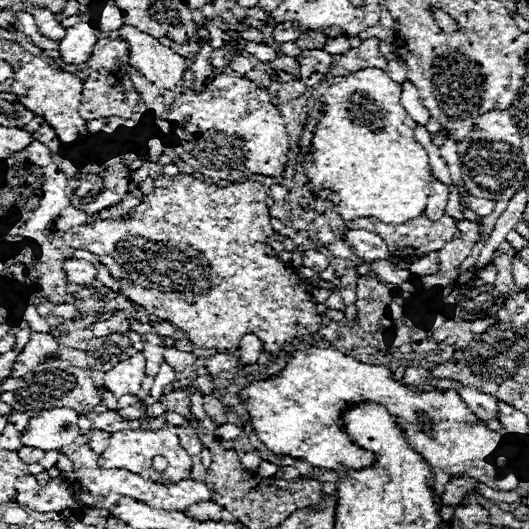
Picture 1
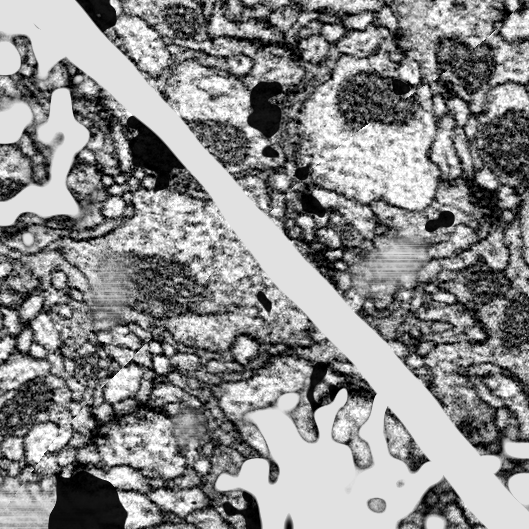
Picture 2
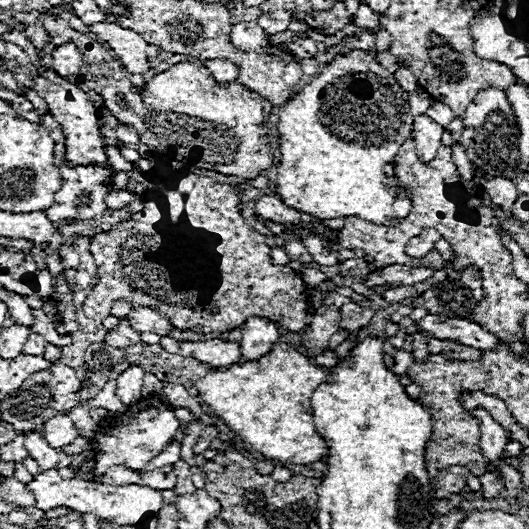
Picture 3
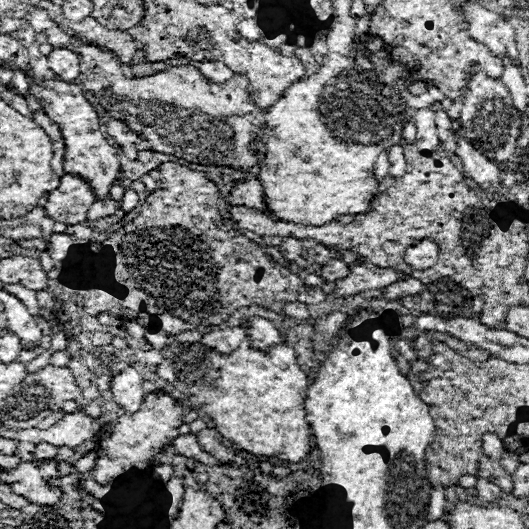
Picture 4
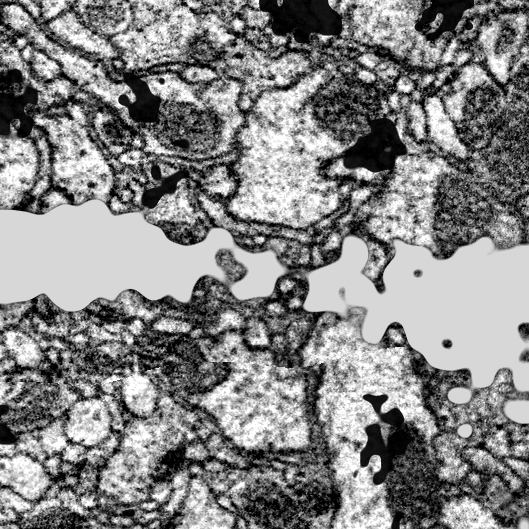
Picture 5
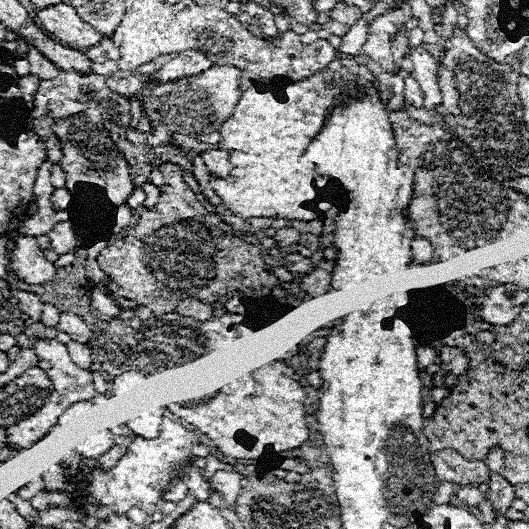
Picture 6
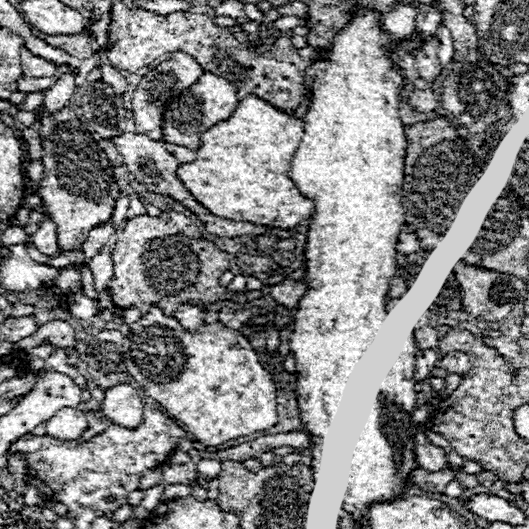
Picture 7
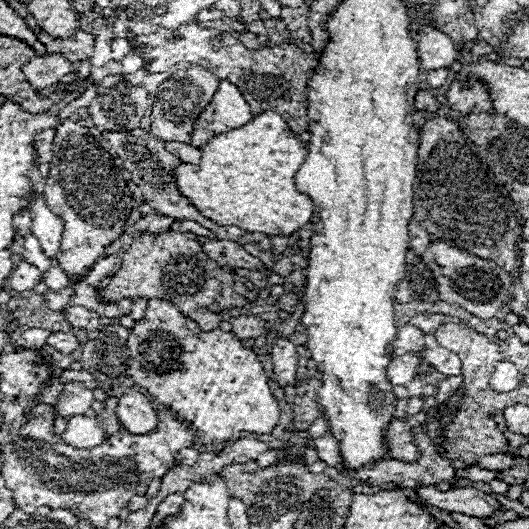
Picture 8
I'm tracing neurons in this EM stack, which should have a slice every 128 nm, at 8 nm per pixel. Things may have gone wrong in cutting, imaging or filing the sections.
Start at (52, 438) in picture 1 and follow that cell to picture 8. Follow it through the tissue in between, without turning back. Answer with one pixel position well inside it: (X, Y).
(82, 433)

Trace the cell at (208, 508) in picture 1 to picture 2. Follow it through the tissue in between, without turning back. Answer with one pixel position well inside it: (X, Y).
(213, 528)

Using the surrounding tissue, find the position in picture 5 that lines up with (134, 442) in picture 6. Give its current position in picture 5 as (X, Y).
(132, 429)

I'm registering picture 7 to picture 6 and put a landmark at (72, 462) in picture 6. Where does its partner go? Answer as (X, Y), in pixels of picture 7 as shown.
(44, 442)

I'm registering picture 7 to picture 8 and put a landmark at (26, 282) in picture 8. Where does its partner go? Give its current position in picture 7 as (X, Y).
(21, 280)

